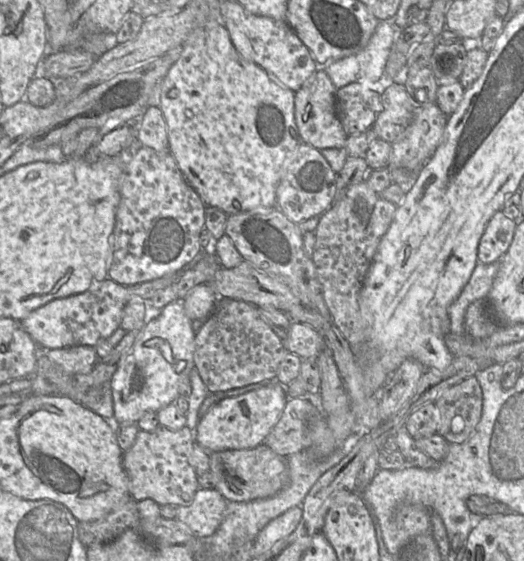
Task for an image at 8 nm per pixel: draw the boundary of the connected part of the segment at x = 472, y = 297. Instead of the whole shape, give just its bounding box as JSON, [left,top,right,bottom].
[448,261,500,335]

